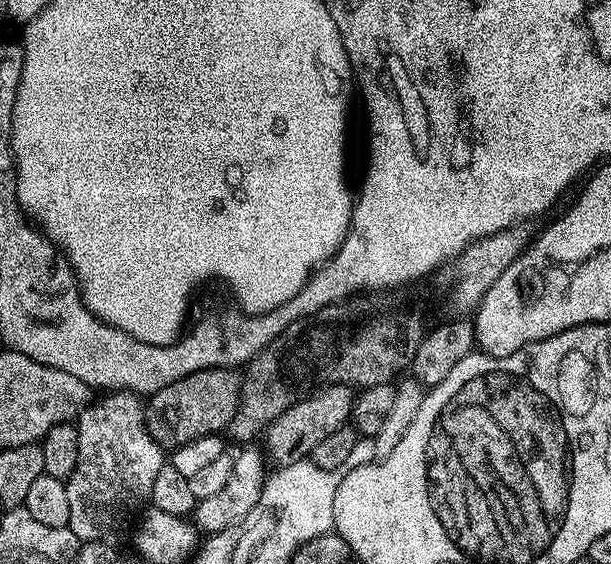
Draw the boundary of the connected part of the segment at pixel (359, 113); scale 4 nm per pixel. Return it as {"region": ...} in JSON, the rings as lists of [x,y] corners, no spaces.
{"region":[[[355,92],[344,100],[344,121],[342,121],[342,186],[346,186],[346,198],[350,198],[350,218],[346,218],[346,230],[342,230],[342,236],[335,238],[335,242],[327,245],[318,257],[318,262],[308,264],[304,268],[302,286],[294,289],[283,302],[271,304],[266,310],[255,310],[249,304],[244,294],[237,290],[236,286],[230,283],[230,278],[222,278],[220,272],[208,272],[205,277],[199,277],[195,286],[190,286],[190,294],[184,296],[180,318],[174,329],[174,335],[168,336],[167,342],[162,343],[163,350],[174,350],[174,346],[182,346],[186,338],[194,338],[194,330],[198,326],[206,326],[210,318],[270,318],[270,314],[278,314],[278,310],[286,310],[290,302],[298,302],[302,294],[306,294],[306,286],[318,278],[318,274],[326,274],[334,262],[338,262],[338,254],[346,250],[346,242],[350,242],[350,234],[354,234],[354,214],[358,214],[358,206],[362,206],[362,190],[366,190],[366,178],[370,178],[370,138],[374,138],[374,126],[370,126],[368,116],[368,104],[365,96]]]}

